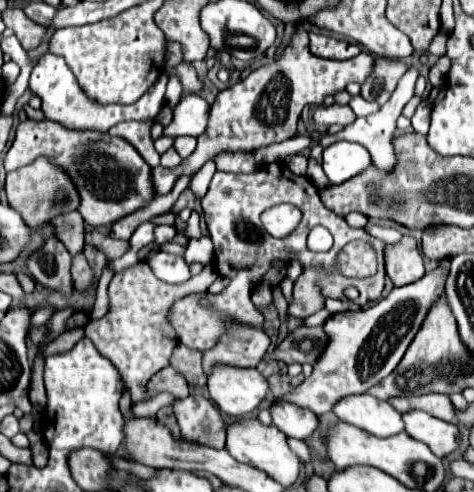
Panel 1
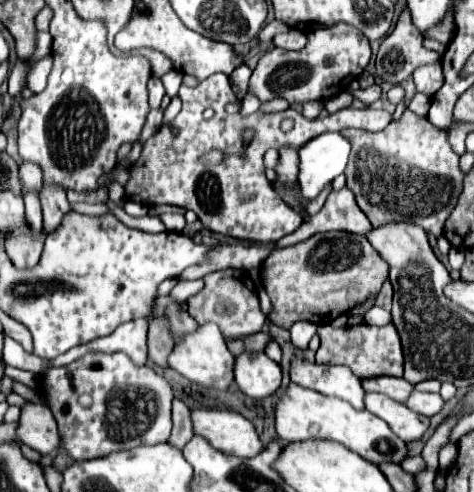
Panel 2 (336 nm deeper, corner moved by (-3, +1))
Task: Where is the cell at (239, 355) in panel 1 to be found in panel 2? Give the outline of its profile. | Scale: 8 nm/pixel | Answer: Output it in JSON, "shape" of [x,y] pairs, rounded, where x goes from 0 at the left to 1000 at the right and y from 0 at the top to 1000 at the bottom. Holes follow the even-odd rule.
{"shape":[[[502,547],[451,551],[430,563],[430,575],[435,575],[430,587],[397,608],[397,636],[418,652],[418,661],[456,657],[477,689],[511,689],[553,673],[561,644],[549,628],[549,608],[523,551]]]}

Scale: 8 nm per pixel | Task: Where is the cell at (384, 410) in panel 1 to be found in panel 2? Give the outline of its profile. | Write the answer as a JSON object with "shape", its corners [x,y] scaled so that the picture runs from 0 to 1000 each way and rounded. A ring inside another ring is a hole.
{"shape":[[[620,730],[612,750],[616,778],[646,791],[662,791],[692,807],[734,815],[747,831],[768,831],[768,787],[764,774],[722,742],[671,742],[641,730]]]}

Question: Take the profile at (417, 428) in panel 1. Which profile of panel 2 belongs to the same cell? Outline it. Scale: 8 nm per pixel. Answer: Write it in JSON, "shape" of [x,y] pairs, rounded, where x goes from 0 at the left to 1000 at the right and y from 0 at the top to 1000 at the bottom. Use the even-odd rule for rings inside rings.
{"shape":[[[772,799],[772,831],[797,843],[802,852],[810,852],[831,872],[831,880],[857,900],[890,892],[890,884],[907,868],[903,848],[882,843],[865,835],[857,823],[827,815],[823,807],[802,803],[802,799]]]}

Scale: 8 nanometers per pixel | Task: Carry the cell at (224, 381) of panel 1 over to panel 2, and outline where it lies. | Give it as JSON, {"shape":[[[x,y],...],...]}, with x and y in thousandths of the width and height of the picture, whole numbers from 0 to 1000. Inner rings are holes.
{"shape":[[[435,657],[418,665],[405,681],[392,681],[359,717],[354,738],[363,750],[371,750],[380,762],[388,762],[397,774],[456,795],[477,795],[494,778],[494,722],[481,713],[477,693],[468,689],[464,669],[451,657]]]}

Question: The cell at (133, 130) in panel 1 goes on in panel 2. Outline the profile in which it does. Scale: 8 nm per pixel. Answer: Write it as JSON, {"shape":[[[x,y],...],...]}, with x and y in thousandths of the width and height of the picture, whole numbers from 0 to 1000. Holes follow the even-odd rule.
{"shape":[[[321,157],[321,161],[312,165],[312,205],[316,205],[316,217],[321,217],[321,222],[333,222],[346,193],[350,193],[350,185],[346,185],[342,165],[338,165],[333,157]]]}

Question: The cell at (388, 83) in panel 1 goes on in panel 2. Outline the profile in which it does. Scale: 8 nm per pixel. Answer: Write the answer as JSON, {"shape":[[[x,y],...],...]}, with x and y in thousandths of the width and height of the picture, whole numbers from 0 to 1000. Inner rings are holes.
{"shape":[[[861,18],[844,30],[835,59],[806,83],[793,116],[793,152],[823,169],[840,173],[861,161],[886,132],[920,128],[928,112],[890,96],[890,75],[873,59]]]}

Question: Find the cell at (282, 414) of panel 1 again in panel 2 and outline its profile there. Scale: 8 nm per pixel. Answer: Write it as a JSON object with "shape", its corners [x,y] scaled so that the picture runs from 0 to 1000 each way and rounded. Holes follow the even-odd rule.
{"shape":[[[557,717],[506,722],[494,742],[494,762],[506,795],[532,811],[561,811],[578,803],[595,778],[591,742]]]}

